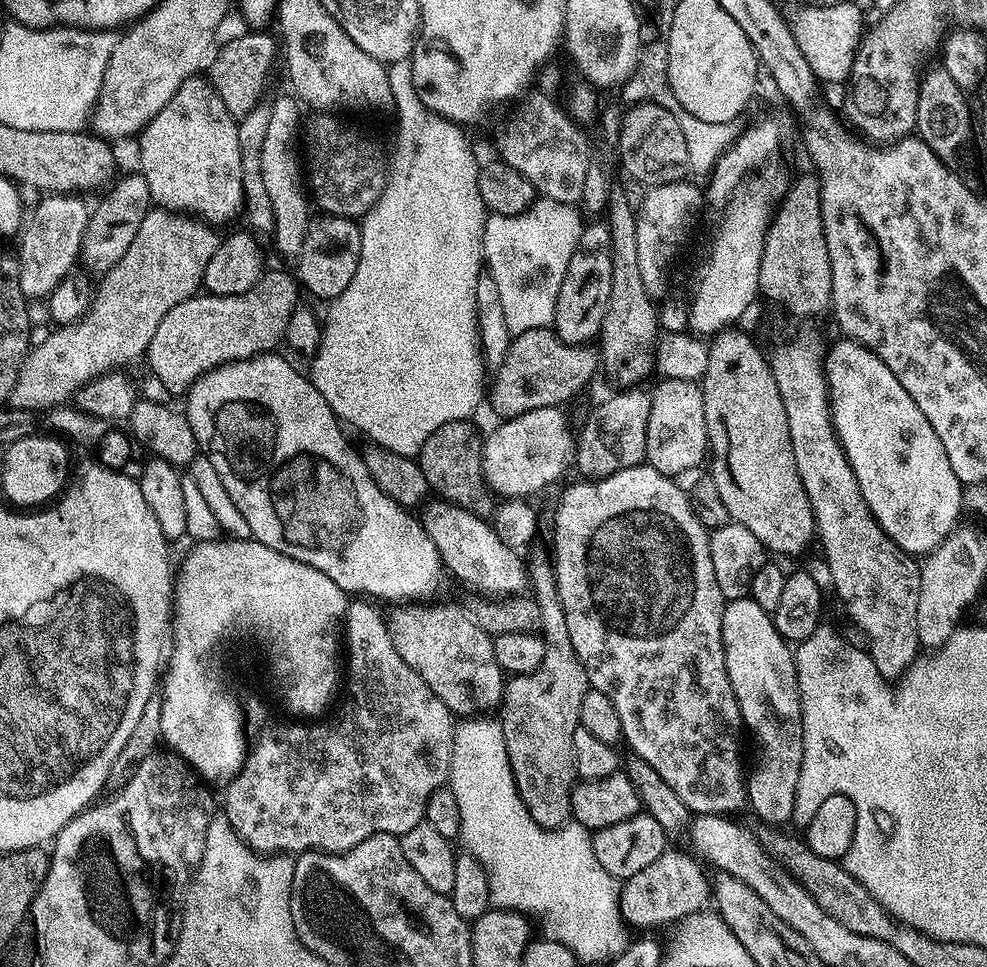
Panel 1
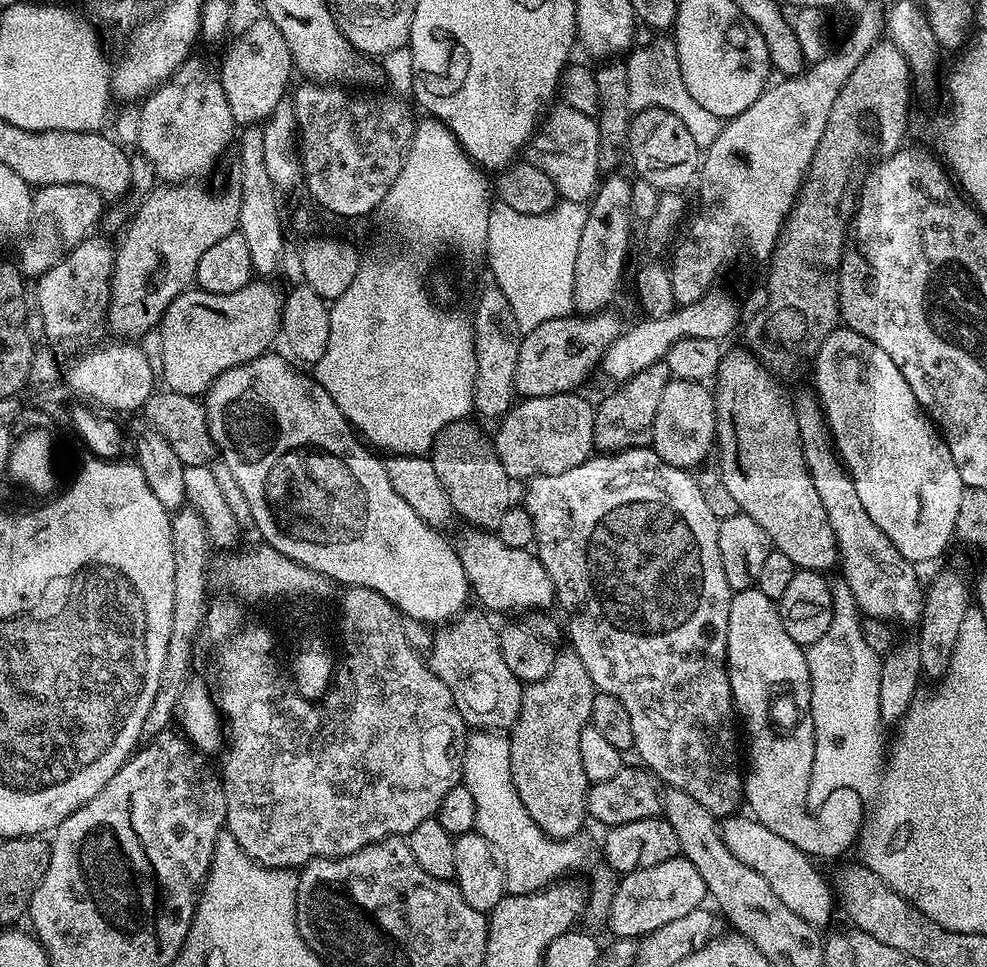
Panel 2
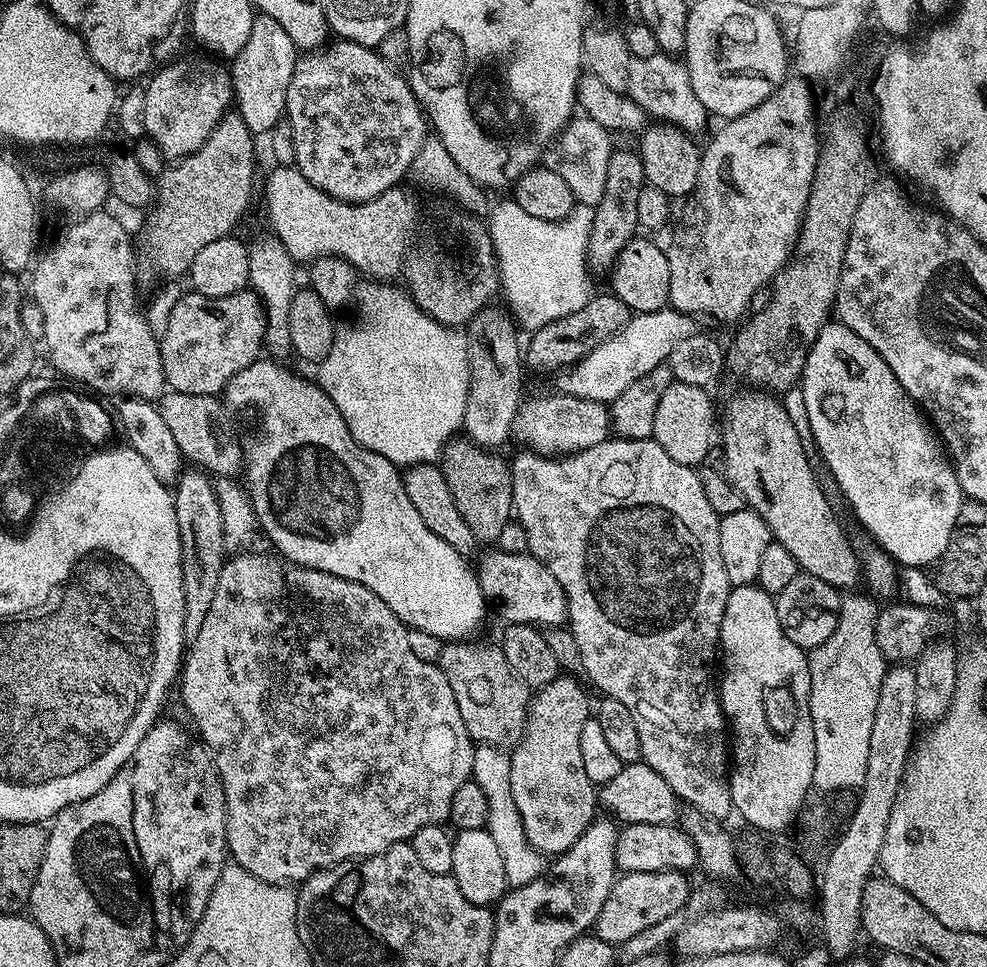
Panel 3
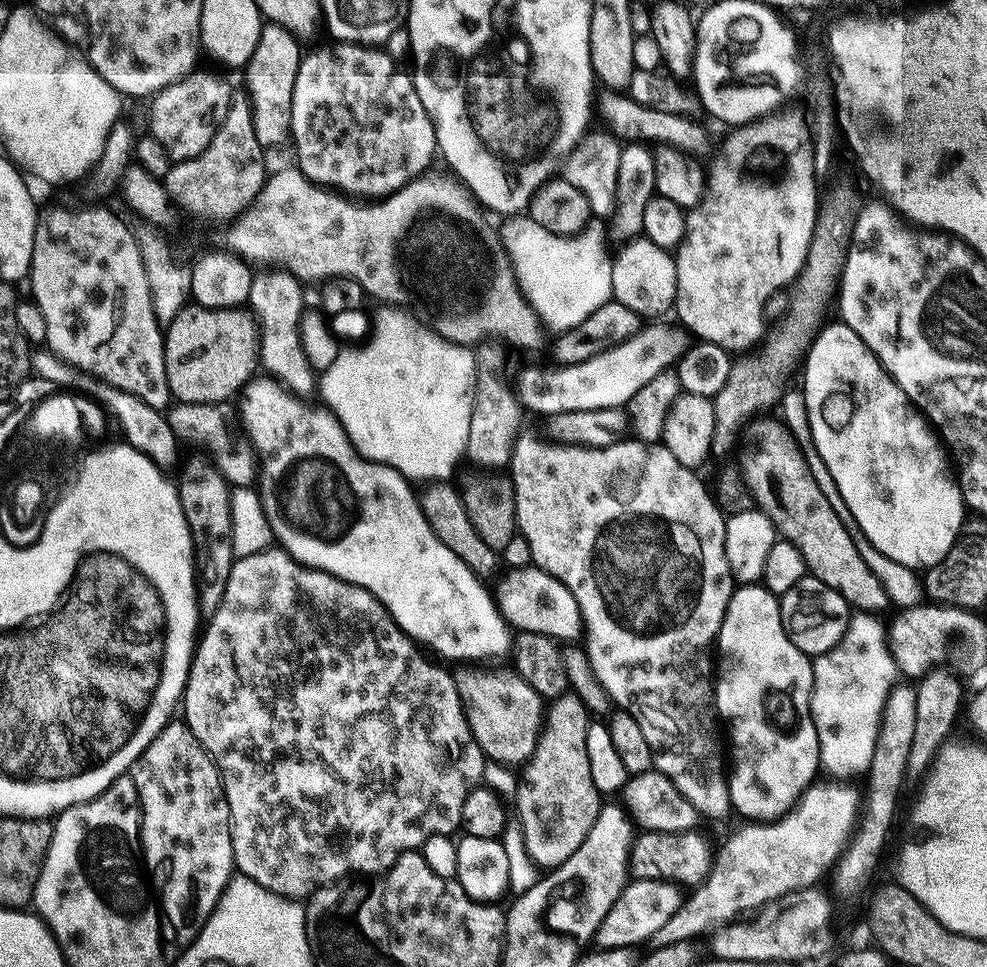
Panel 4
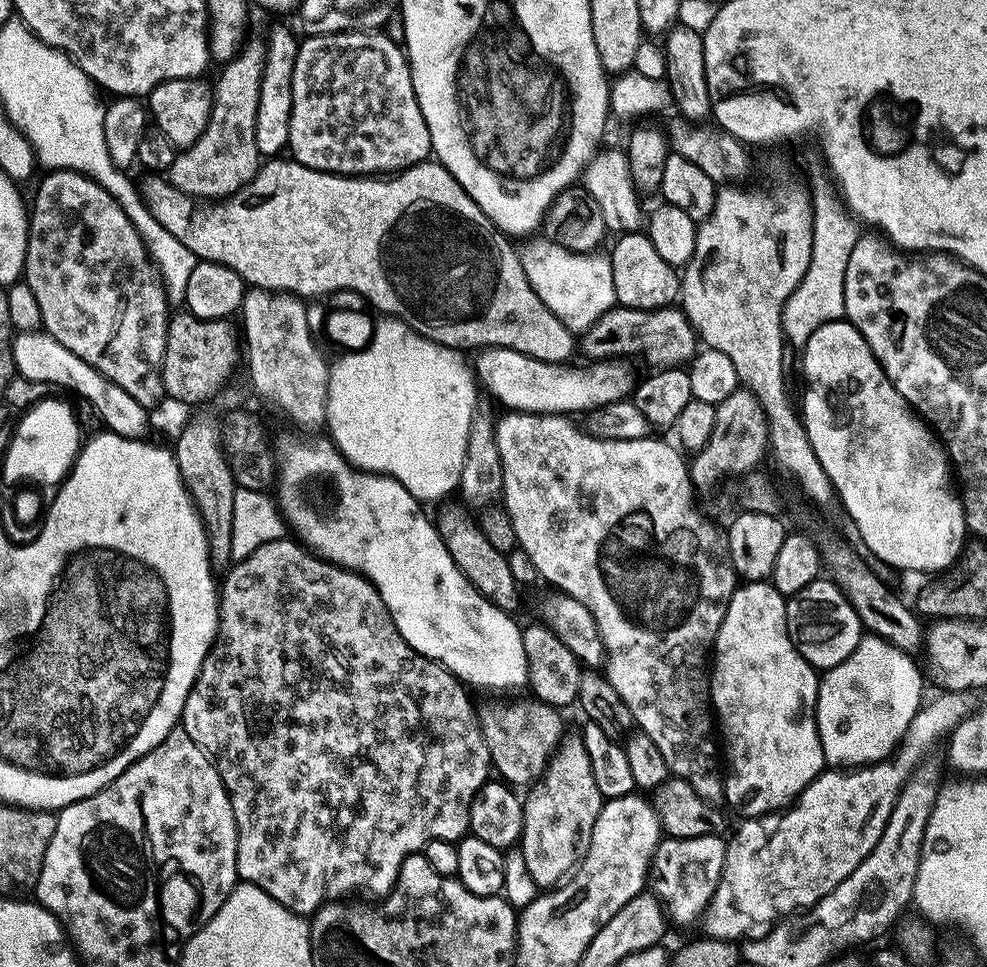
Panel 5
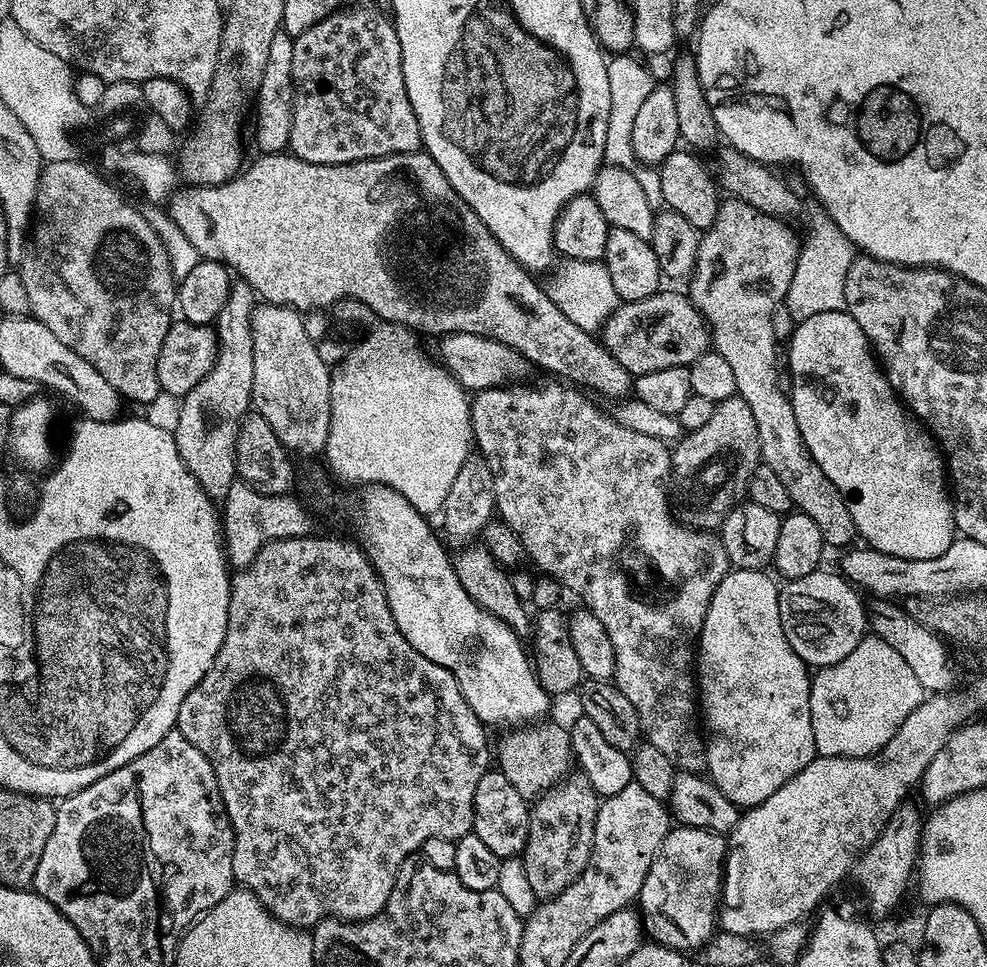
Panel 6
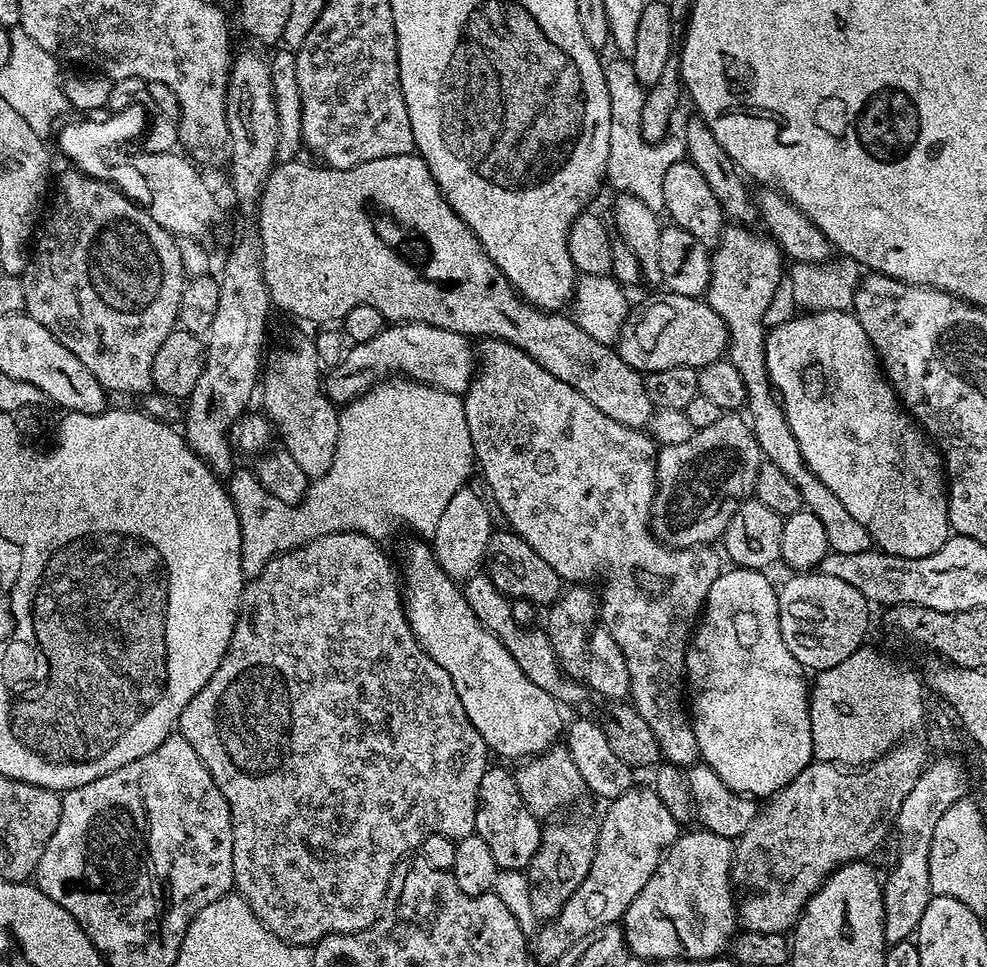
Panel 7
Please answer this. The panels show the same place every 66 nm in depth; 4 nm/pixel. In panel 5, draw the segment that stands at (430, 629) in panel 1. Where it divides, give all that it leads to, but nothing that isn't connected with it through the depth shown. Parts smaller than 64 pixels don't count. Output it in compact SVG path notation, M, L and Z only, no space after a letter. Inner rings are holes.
M528 698L525 704L512 704L509 708L492 708L489 712L481 711L479 717L484 729L484 741L488 747L491 767L495 771L497 768L501 772L499 775L512 786L528 784L531 780L539 781L543 777L544 769L547 768L552 753L556 751L566 732L560 716L561 713L552 705L543 704L535 698Z

